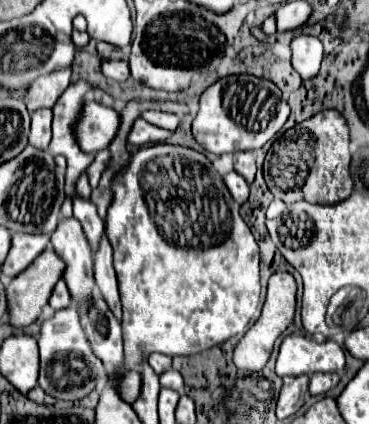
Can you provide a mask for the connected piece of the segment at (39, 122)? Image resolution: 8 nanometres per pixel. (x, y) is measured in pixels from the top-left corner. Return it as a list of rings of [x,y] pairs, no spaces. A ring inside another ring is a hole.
[[[39,108],[31,114],[31,134],[29,134],[29,144],[35,148],[47,148],[51,140],[51,110],[49,108]]]

